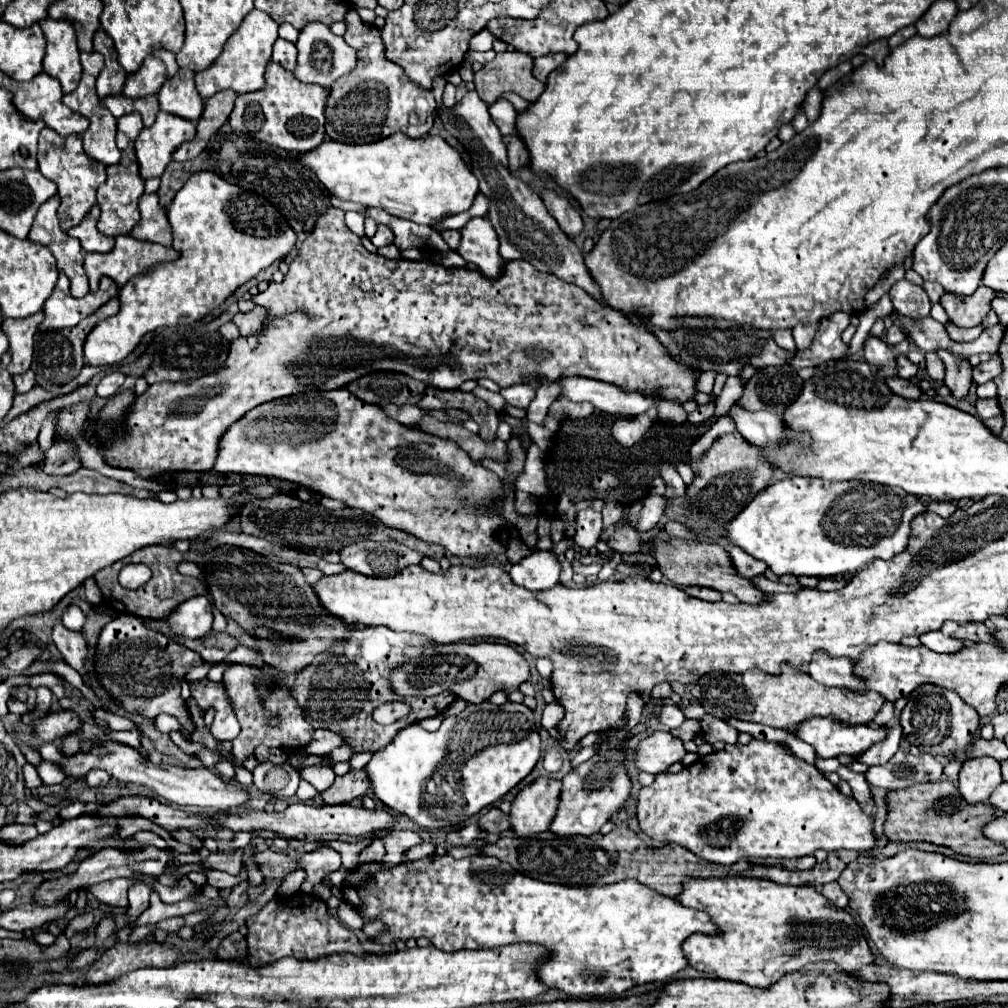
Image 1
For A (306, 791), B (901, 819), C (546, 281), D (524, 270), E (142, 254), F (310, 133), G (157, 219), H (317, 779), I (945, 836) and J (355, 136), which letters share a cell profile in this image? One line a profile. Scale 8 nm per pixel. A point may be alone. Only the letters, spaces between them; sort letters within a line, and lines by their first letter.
A
B I
C D
E
F
G
H
J

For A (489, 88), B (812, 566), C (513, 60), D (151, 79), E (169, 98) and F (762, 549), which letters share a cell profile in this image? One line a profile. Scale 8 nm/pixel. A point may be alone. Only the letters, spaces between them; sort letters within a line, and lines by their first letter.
A C
B F
D
E

